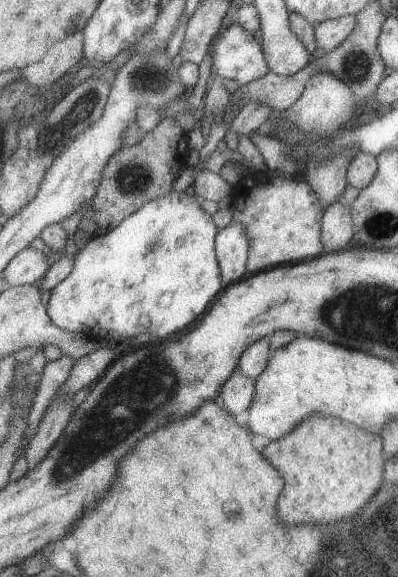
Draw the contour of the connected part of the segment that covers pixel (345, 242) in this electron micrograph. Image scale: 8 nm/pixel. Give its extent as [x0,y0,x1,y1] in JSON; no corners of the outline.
[321,200,354,253]

